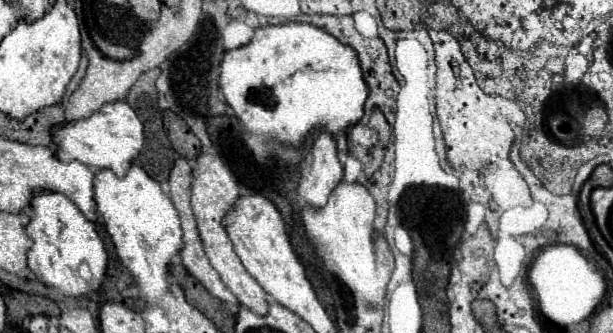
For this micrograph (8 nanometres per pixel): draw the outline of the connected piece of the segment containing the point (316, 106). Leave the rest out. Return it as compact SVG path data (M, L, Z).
M310 23L260 27L248 45L226 51L220 65L220 89L246 131L274 137L296 149L304 143L306 135L312 129L320 129L322 123L324 131L332 137L354 127L364 117L364 103L368 99L368 85L362 77L358 53Z

